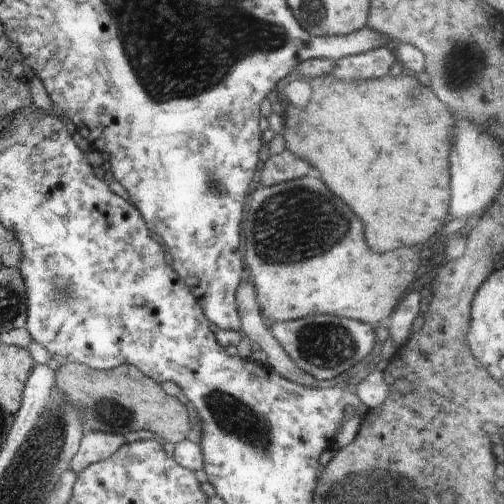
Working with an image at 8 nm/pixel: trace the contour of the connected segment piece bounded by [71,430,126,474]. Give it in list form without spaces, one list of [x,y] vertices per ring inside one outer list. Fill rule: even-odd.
[[[87,430],[81,437],[76,455],[72,458],[71,470],[76,474],[96,462],[107,460],[125,443],[122,435]]]

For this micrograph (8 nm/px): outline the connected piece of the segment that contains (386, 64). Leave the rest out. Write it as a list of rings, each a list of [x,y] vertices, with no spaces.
[[[391,46],[378,47],[337,60],[334,74],[340,78],[382,78],[388,75],[395,60],[396,54]]]

